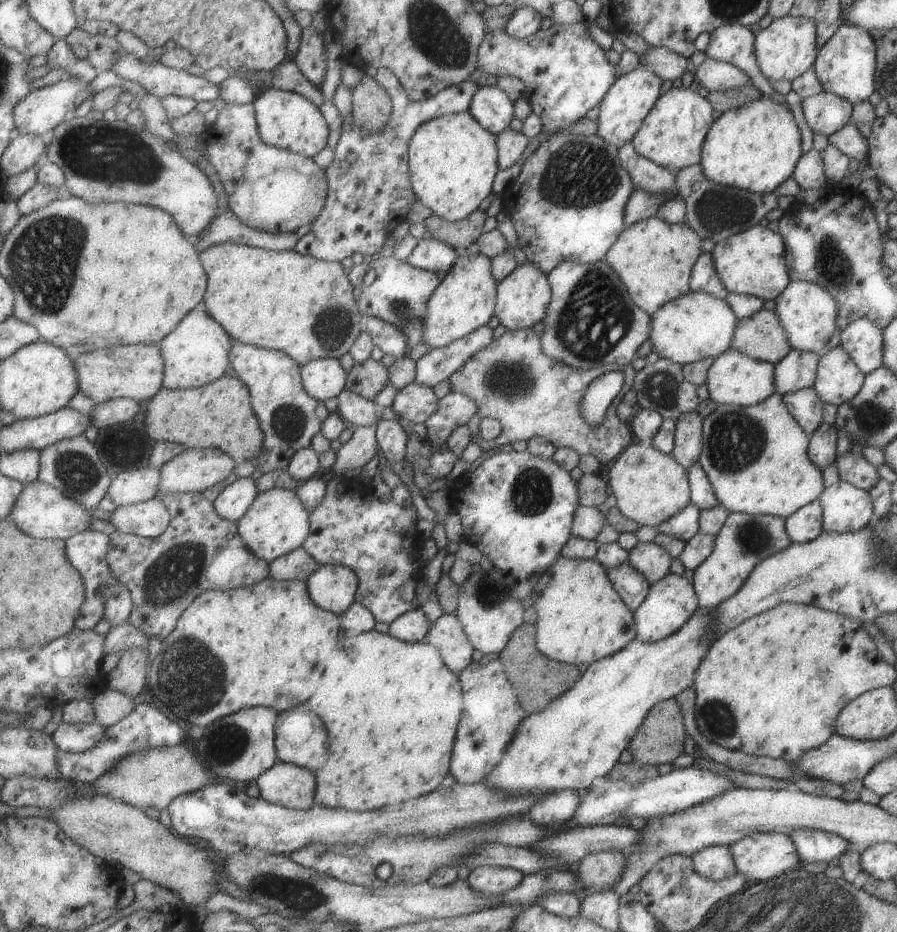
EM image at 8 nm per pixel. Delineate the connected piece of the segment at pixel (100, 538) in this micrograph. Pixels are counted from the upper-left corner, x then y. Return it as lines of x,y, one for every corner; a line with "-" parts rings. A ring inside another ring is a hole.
85,530
85,532
79,532
79,534
71,536
66,541
66,544
67,554
69,554
71,562
75,564
75,568
81,572
87,586
87,602
79,610
79,616
75,620
75,627
80,630
96,629
99,622
106,618
106,604
108,600
106,592
111,589
111,586
115,586
119,582
108,564
108,555
111,550
111,535
107,536
107,534
102,532

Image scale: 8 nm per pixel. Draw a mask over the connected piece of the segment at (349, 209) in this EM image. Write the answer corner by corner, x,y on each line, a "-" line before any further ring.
381,68
375,78
377,82
389,92
394,102
393,118
381,132
369,134
356,122
353,111
351,116
344,118
344,130
341,141
336,144
335,162
327,169
329,193
326,201
326,209
312,224
312,230
306,236
300,238
295,246
295,251
303,256
315,256
315,258
327,261
341,261
353,256
355,253
369,255
371,258
379,256
381,248
385,247
385,241
393,234
393,230
399,224
406,222
407,214
411,212
413,204
418,201
414,192
410,170
410,143
419,126
434,120
435,118
456,113
465,113
471,110
471,102
475,94
481,90
476,82
467,80
457,86
447,88
440,94
425,101
414,102
407,98
407,90
401,84
400,79
393,70

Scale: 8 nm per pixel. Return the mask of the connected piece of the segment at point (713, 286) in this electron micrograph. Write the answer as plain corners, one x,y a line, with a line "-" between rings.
702,253
691,266
689,290
695,293
708,293
720,300
724,300
728,294
717,277
709,253

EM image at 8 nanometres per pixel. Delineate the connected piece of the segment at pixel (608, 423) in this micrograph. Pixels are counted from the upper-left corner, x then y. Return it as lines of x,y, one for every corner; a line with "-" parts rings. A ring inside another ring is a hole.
533,328
524,330
509,330
487,348
473,354
463,368
459,368
451,378
452,392
467,394
479,404
480,414
468,423
473,432
474,442
483,446
483,450
498,449
505,444
515,444
515,441
525,441
528,444
534,437
549,440
559,448
570,447
577,455
590,454
600,465
608,465
627,446
633,442
633,435
628,422
617,418
616,407
631,389
635,370
631,364
623,367
595,368
577,370
567,366
543,352
541,335
535,334
-
607,370
619,370
624,377
623,386
613,402
607,408
603,422
591,428
579,414
579,402
585,394
585,388
594,378
-
482,418
497,418
503,424
503,433
497,439
486,440
481,436

